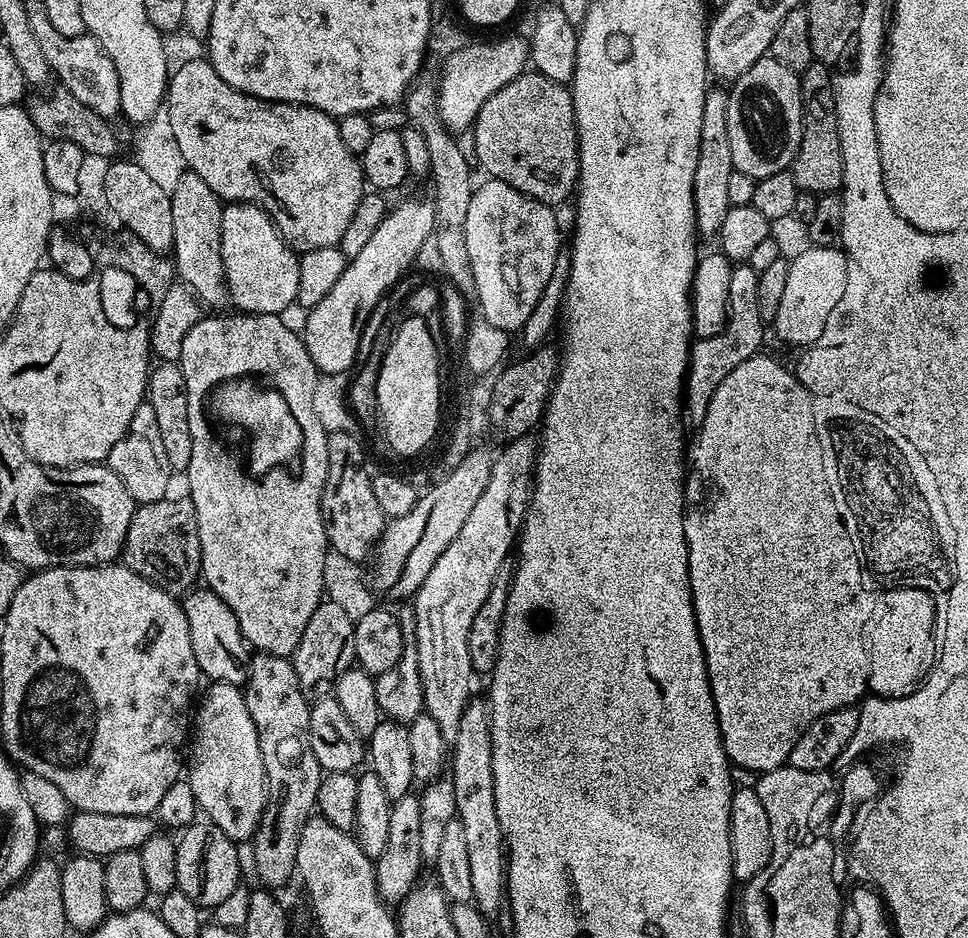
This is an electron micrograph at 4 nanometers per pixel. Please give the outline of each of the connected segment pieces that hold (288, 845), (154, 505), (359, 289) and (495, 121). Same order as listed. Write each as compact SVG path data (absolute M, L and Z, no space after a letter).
M269 652L251 657L248 665L248 680L242 686L242 691L246 710L250 710L250 718L258 734L258 750L262 750L264 781L268 791L264 813L250 841L252 860L256 863L257 878L264 883L261 885L268 890L280 890L280 887L296 872L298 838L302 834L302 826L306 826L306 822L317 811L316 799L320 789L322 769L318 758L314 758L314 750L310 750L310 701L304 697L298 686L298 676L294 674L291 659L286 656L275 656Z
M162 499L137 507L124 539L122 563L125 568L142 574L142 578L154 582L171 596L179 597L201 579L201 558L198 518L191 499Z
M427 199L404 200L397 208L395 205L382 218L382 226L374 230L370 242L366 242L357 256L349 259L346 270L342 270L342 278L334 282L330 294L326 294L318 306L307 309L302 339L314 366L321 373L344 374L348 367L351 369L357 363L362 352L360 335L364 332L368 315L375 310L384 291L394 287L396 279L415 262L424 243L432 240L433 226L434 210Z
M525 70L492 97L486 98L477 112L470 135L476 147L475 163L480 163L491 179L506 182L524 196L553 206L559 206L567 196L569 199L575 193L580 179L580 155L576 149L576 119L568 84L554 82L535 70Z

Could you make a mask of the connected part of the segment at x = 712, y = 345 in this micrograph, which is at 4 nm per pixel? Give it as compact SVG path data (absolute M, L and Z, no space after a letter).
M746 262L733 267L730 274L730 298L728 299L728 325L718 336L705 340L697 339L688 353L688 374L684 382L682 407L693 425L704 421L706 410L710 406L710 398L714 398L714 390L722 386L722 378L734 370L734 366L742 366L752 356L761 351L760 343L764 340L766 322L762 314L758 314L758 278L760 273L753 270Z

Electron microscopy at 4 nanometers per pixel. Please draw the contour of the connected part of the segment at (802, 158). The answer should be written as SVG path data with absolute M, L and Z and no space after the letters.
M813 62L806 66L804 72L799 73L800 96L804 100L804 129L802 142L798 146L798 154L793 158L790 171L794 182L802 192L815 192L817 194L836 194L843 189L844 171L842 170L842 142L838 138L838 114L834 106L832 93L832 77L829 65Z

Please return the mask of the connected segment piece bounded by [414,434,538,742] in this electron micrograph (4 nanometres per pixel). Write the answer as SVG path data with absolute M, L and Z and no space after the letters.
M535 435L519 436L516 440L505 443L504 449L495 453L490 482L486 482L486 490L482 490L482 498L478 498L474 510L466 517L462 530L458 530L454 542L442 550L438 562L434 562L430 574L426 574L426 582L417 590L414 597L416 614L416 653L418 654L418 670L422 678L424 691L424 712L438 722L438 730L442 730L444 741L455 741L462 714L472 692L472 663L470 662L470 626L474 623L474 614L478 614L482 602L486 602L486 594L490 594L490 586L494 586L494 578L504 560L509 559L514 548L514 524L512 528L512 507L519 502L520 496L532 495L534 473L536 471L536 449L538 440Z

